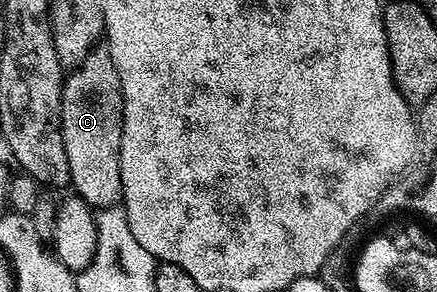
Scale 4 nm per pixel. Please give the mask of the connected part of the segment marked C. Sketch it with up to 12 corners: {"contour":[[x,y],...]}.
{"contour":[[98,46],[66,75],[72,191],[122,203],[119,70]]}

